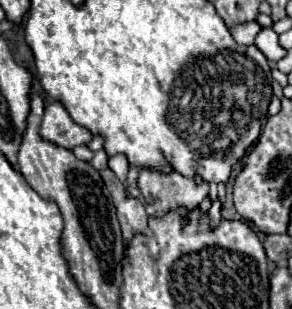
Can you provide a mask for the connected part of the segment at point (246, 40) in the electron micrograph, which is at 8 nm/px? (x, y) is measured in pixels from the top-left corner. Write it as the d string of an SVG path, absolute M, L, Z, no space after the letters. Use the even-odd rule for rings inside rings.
M245 22L245 24L235 24L231 28L231 34L237 44L253 44L259 30L261 30L261 26L257 22Z

